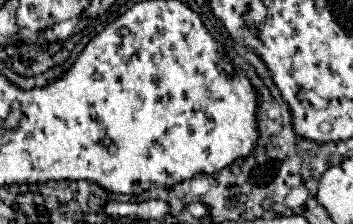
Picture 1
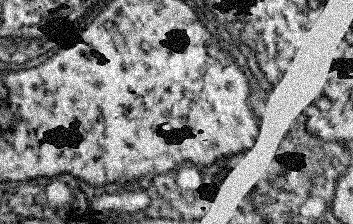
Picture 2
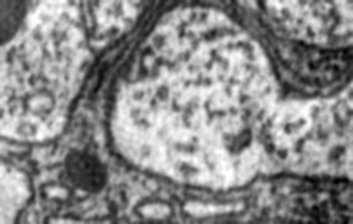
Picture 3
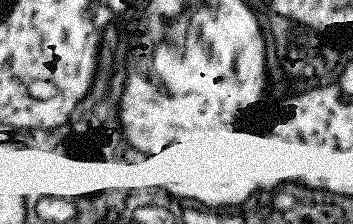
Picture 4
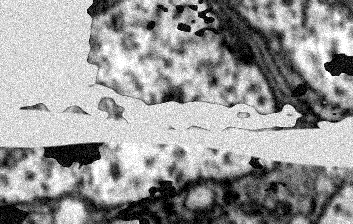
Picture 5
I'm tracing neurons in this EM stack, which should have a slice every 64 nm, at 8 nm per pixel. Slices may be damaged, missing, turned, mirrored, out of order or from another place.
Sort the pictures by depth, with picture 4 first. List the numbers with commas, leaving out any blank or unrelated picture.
4, 3, 1, 2, 5

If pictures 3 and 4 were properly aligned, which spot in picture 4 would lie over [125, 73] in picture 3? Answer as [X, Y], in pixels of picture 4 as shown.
[124, 51]

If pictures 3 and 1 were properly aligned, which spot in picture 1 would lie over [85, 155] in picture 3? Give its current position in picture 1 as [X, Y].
[267, 155]

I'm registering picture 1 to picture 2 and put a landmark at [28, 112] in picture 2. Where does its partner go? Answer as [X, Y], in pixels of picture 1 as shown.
[43, 122]

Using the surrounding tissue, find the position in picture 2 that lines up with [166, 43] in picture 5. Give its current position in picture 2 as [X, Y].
[154, 47]

